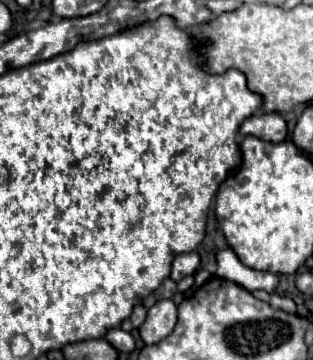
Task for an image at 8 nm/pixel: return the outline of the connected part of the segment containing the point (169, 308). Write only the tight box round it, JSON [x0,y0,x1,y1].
[139,300,177,344]

